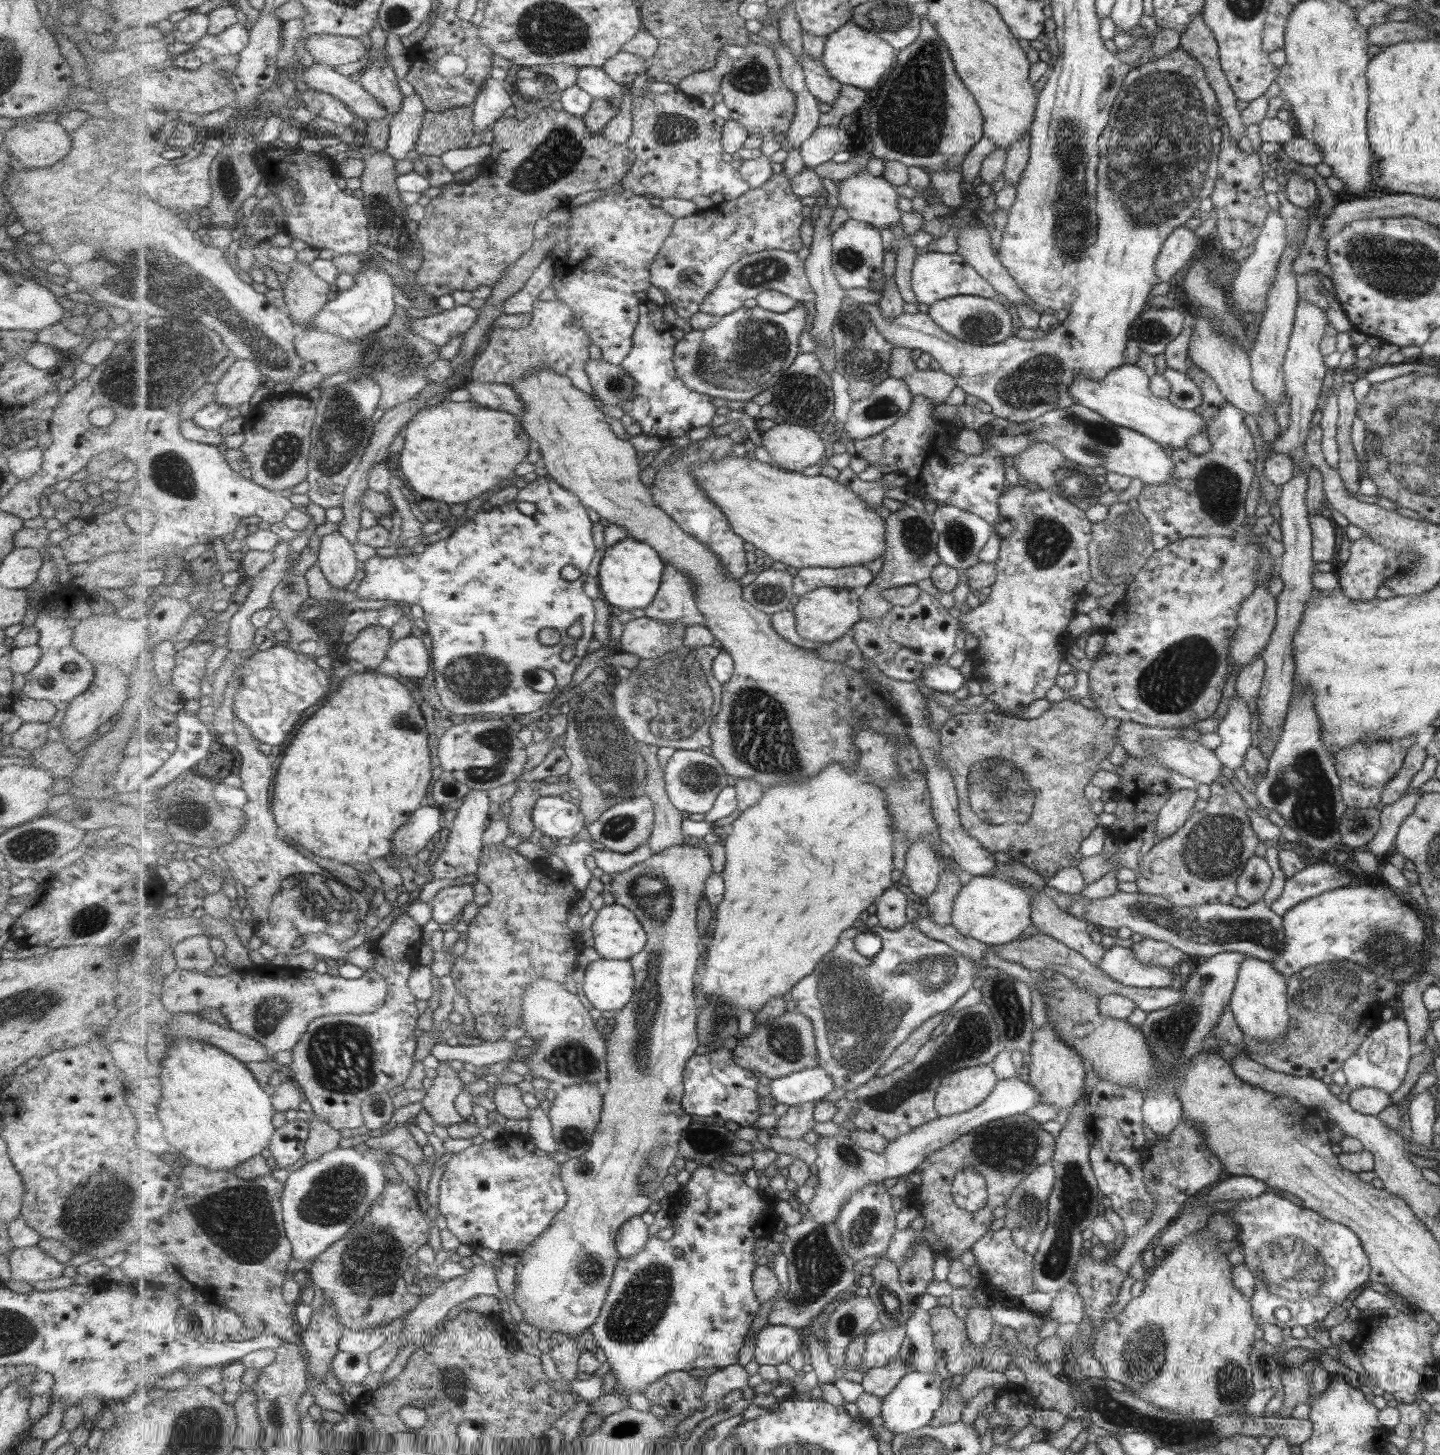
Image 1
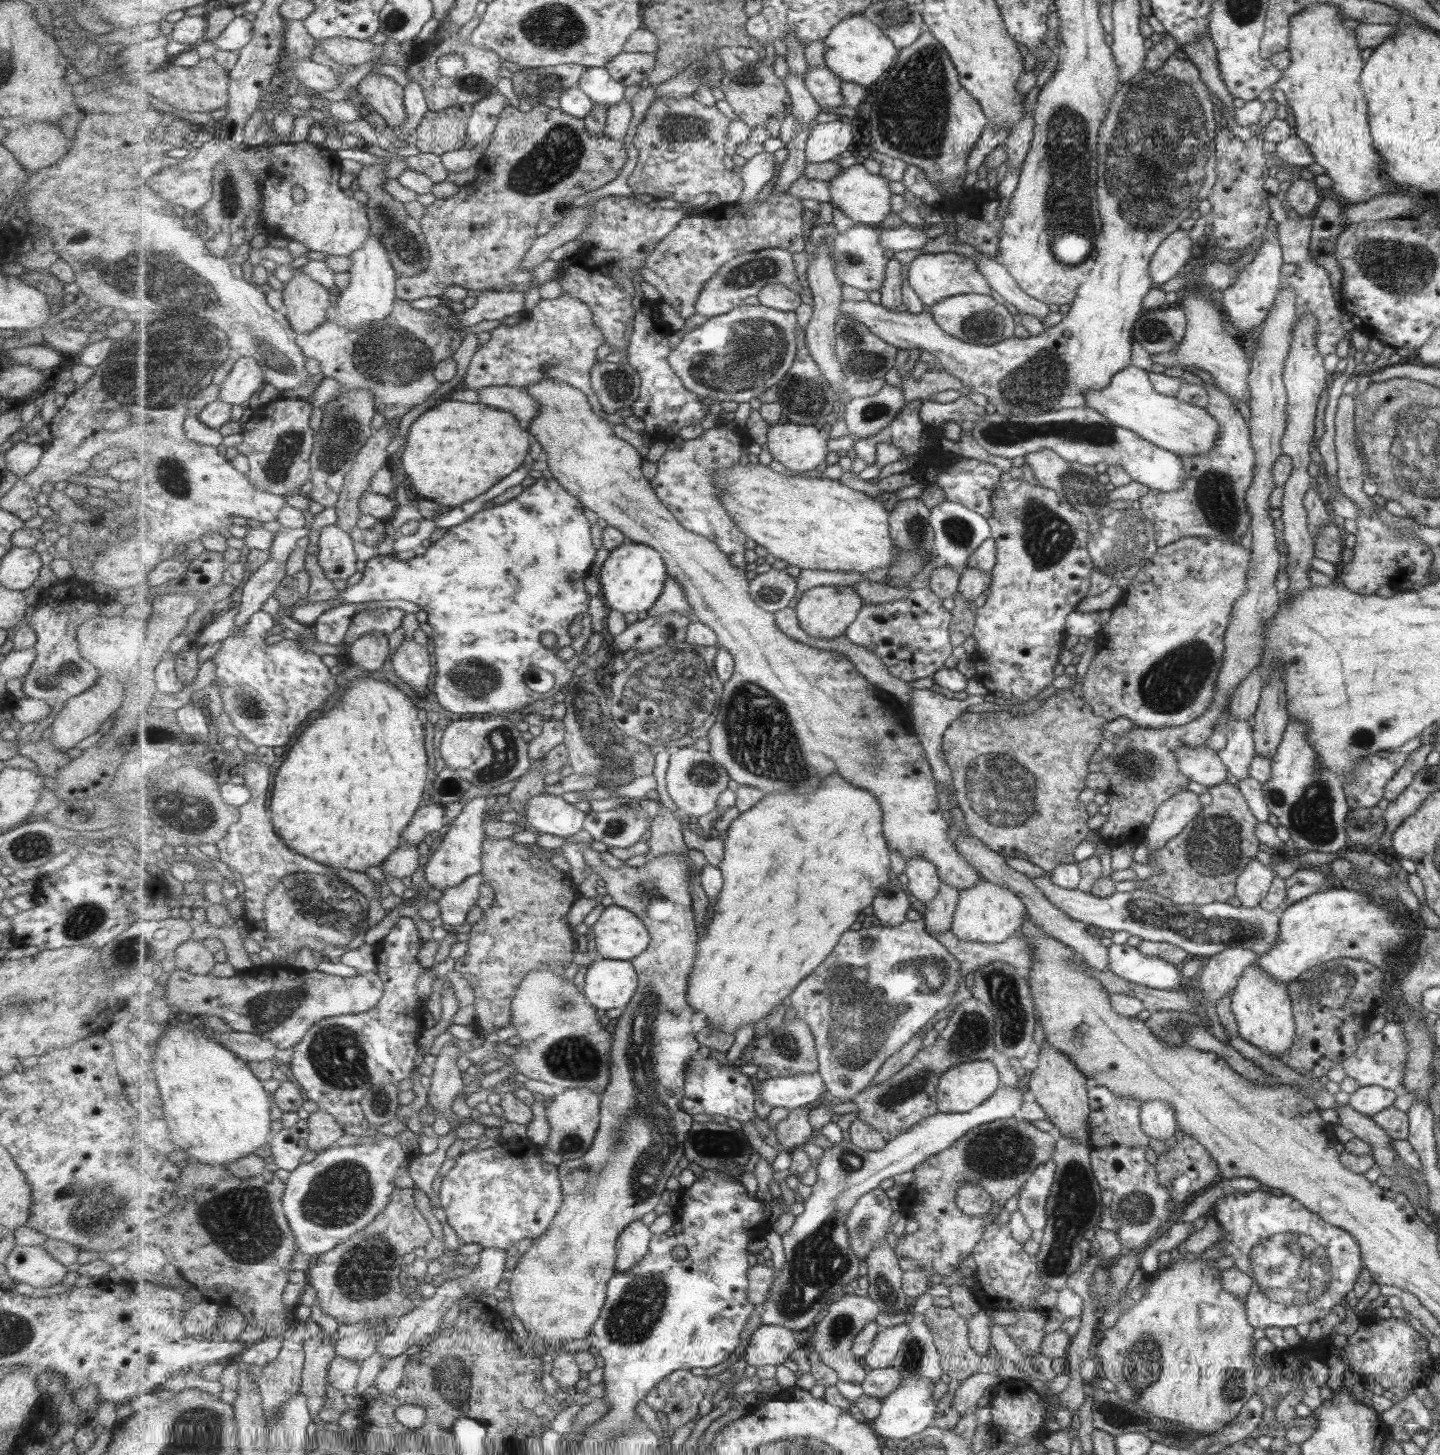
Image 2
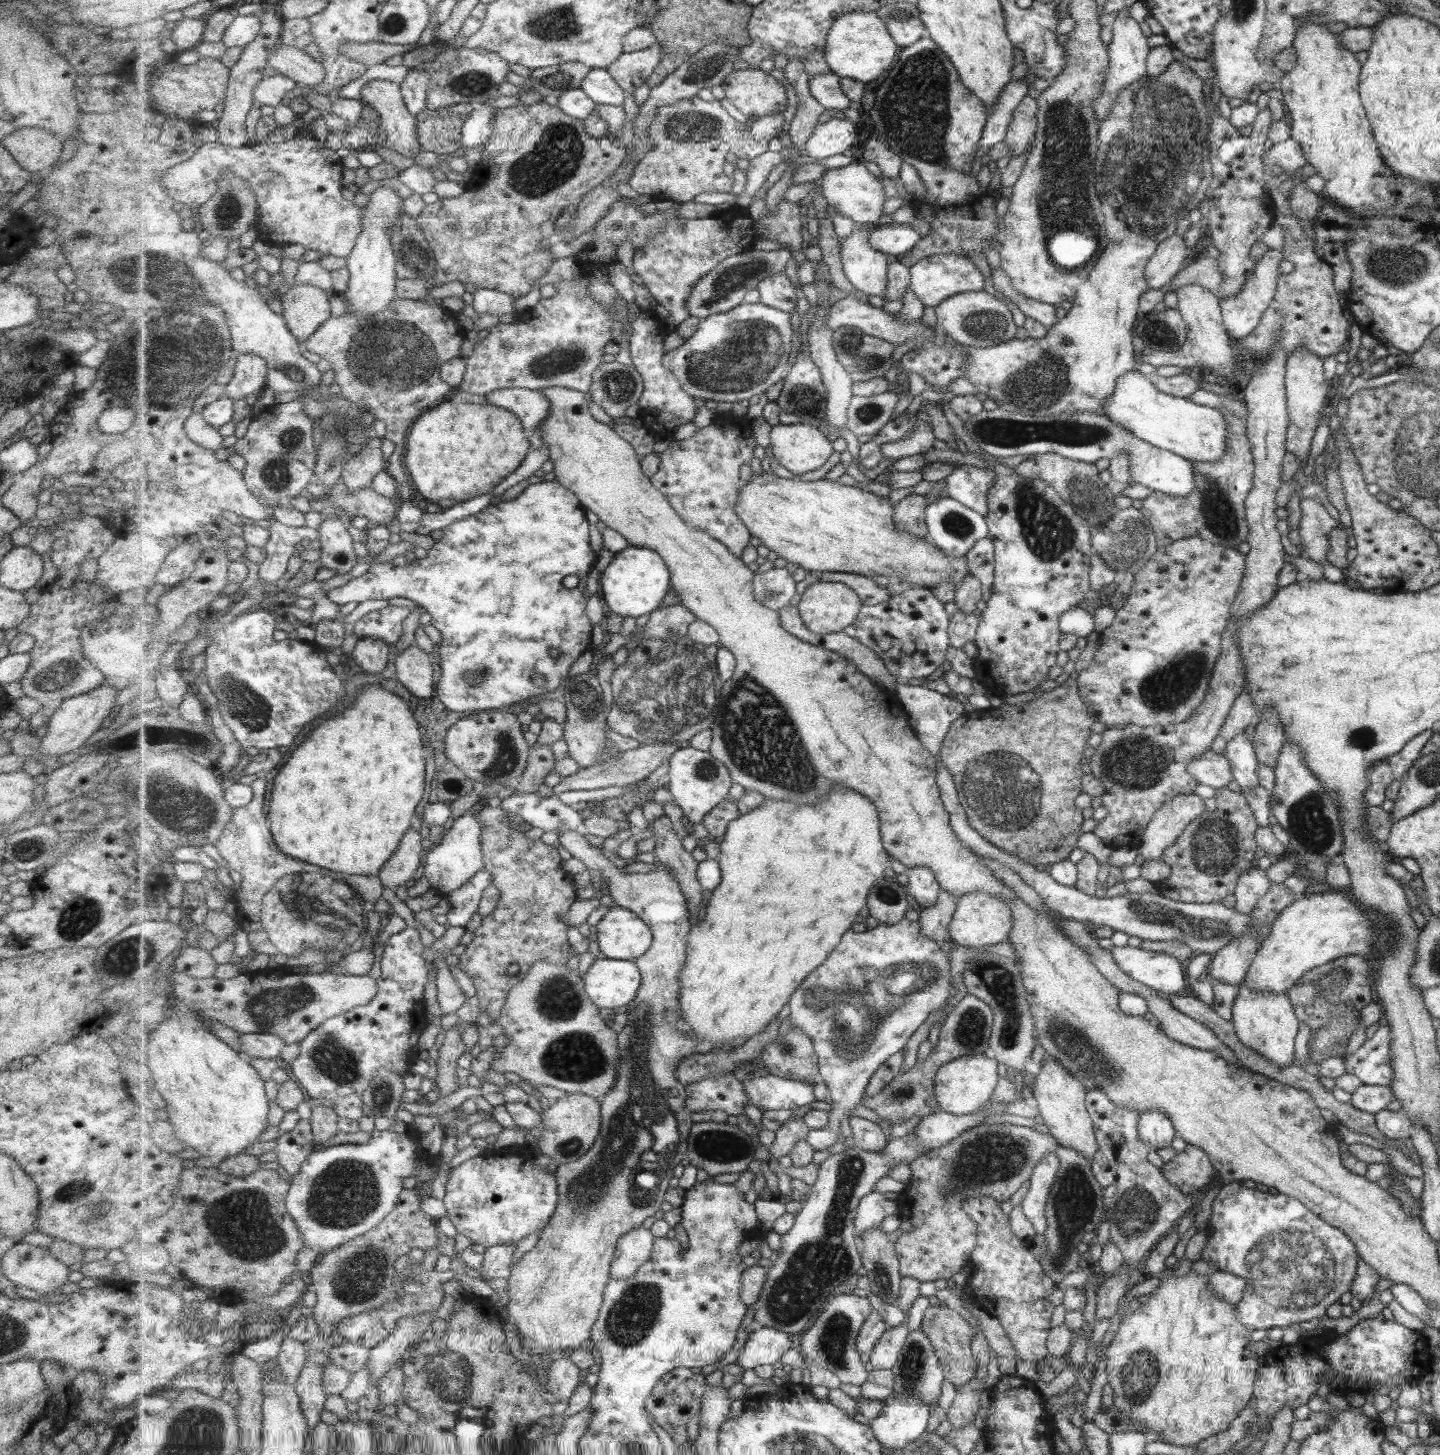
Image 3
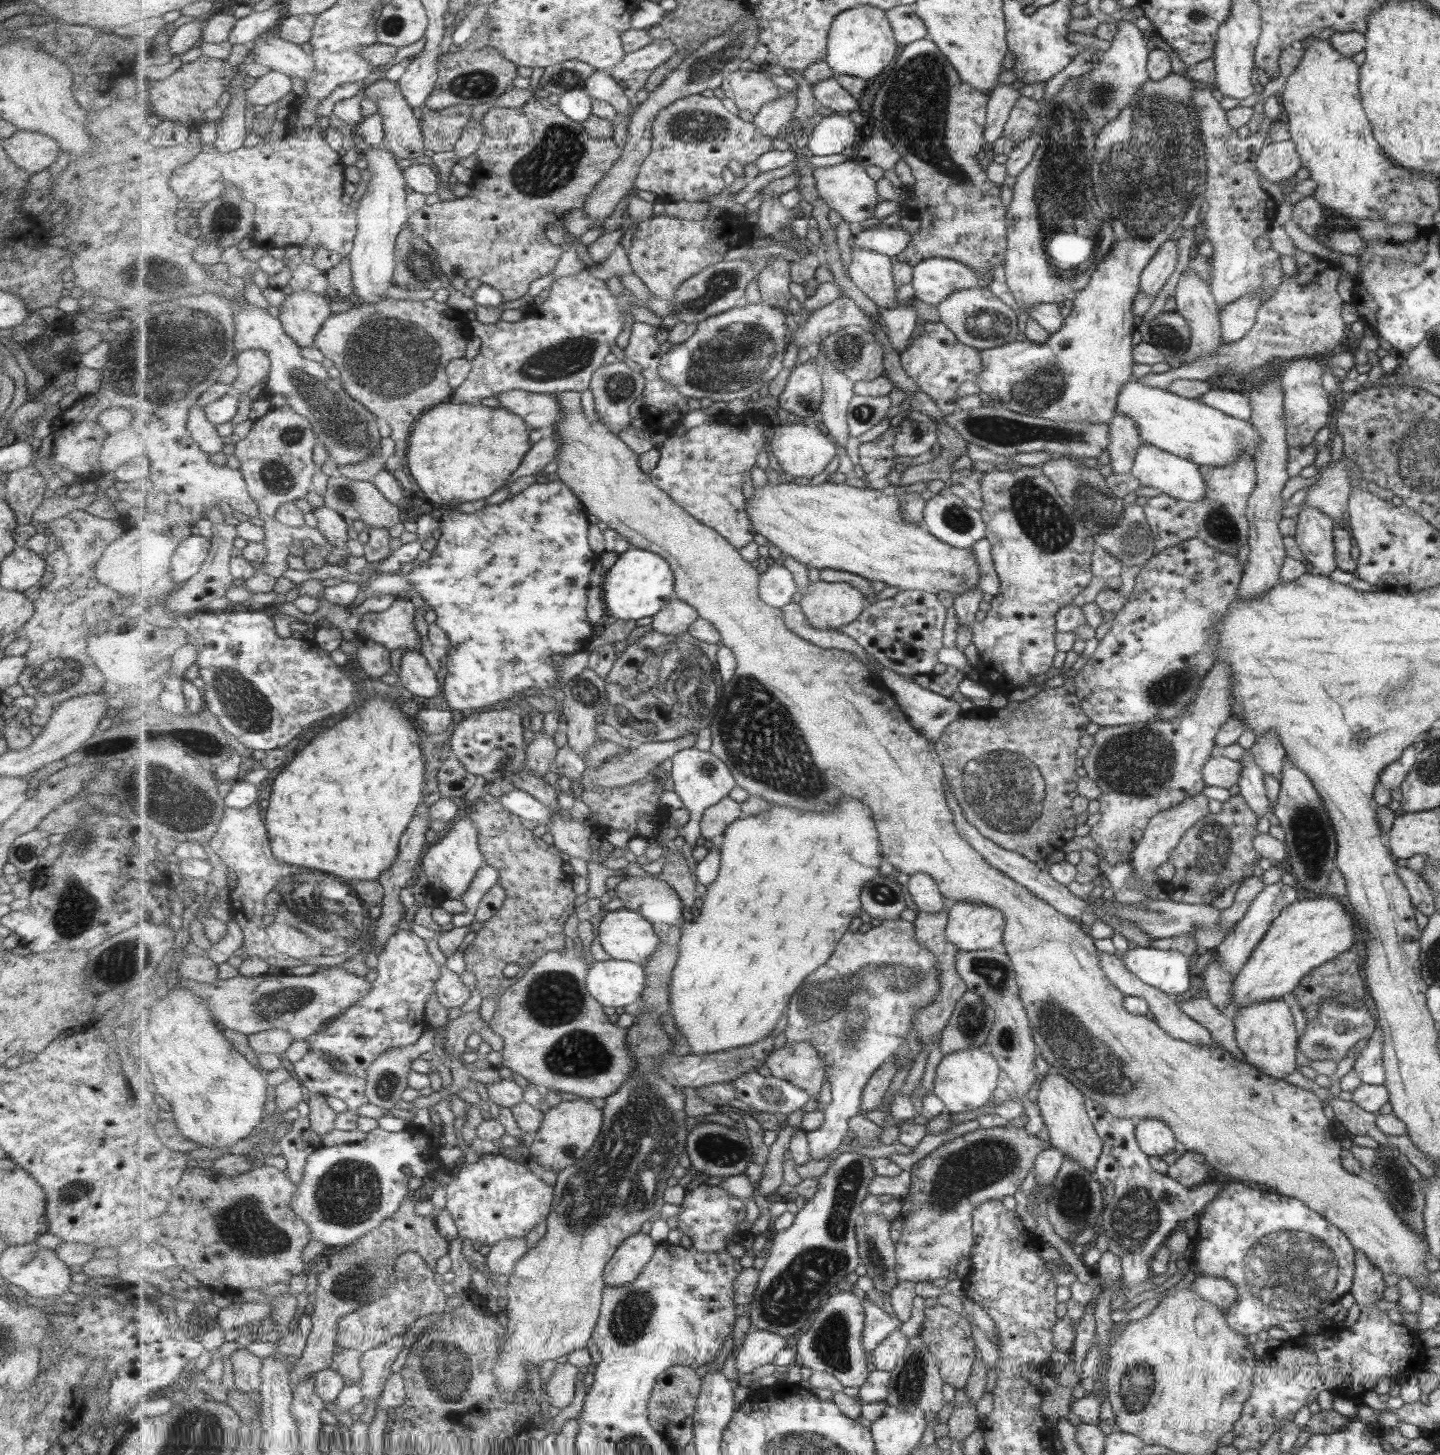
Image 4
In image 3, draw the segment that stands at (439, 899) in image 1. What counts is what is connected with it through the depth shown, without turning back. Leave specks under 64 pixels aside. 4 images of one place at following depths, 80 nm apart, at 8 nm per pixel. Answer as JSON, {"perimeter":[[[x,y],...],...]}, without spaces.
{"perimeter":[[[483,868],[463,886],[447,895],[450,904],[446,913],[447,926],[465,927],[471,922],[473,914],[479,910],[484,890],[492,884],[493,879],[493,875]]]}

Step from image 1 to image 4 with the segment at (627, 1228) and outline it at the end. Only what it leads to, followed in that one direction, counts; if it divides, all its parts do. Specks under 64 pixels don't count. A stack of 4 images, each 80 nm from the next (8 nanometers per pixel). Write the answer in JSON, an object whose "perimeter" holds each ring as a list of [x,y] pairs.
{"perimeter":[[[635,1234],[623,1241],[607,1265],[606,1286],[620,1287],[637,1280],[656,1250],[657,1243],[650,1234]]]}

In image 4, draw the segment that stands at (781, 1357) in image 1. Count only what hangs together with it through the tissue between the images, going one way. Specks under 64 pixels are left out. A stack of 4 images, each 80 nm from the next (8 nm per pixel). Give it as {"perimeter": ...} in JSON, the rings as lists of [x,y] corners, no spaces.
{"perimeter":[[[761,1329],[748,1332],[735,1359],[738,1378],[744,1374],[751,1374],[756,1368],[773,1364],[779,1352],[786,1348],[786,1336]]]}

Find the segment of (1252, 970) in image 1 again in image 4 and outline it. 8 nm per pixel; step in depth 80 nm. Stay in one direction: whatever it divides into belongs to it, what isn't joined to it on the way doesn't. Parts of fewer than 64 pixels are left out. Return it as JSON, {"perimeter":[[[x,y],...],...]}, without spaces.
{"perimeter":[[[1283,998],[1269,1002],[1255,1002],[1251,1006],[1239,1008],[1231,1017],[1234,1025],[1234,1037],[1237,1046],[1245,1055],[1245,1063],[1250,1064],[1261,1074],[1271,1078],[1285,1080],[1293,1074],[1295,1068],[1295,1026],[1291,1018],[1291,1010]]]}

